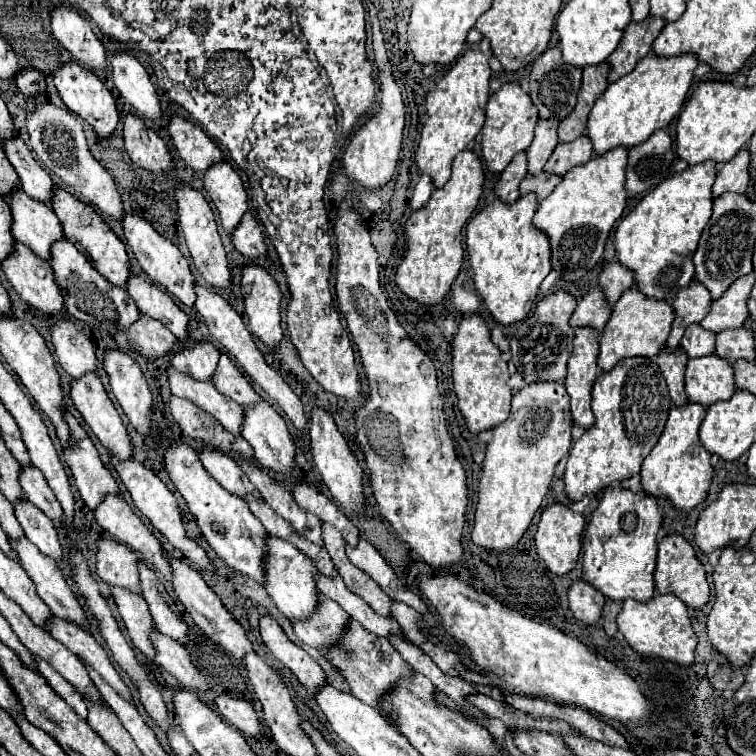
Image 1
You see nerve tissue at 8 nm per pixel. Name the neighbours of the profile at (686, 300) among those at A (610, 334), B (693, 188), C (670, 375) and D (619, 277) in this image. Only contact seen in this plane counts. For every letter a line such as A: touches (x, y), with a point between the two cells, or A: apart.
A: touches (671, 324)
B: touches (681, 290)
C: touches (670, 350)
D: apart

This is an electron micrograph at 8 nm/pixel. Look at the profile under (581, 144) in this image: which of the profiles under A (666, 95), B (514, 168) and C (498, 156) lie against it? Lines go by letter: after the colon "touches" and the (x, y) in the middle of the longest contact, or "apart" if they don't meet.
A: touches (590, 143)
B: apart
C: apart

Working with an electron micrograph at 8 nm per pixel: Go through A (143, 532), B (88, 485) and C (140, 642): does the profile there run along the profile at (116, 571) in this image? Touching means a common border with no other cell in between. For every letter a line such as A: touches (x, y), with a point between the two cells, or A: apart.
A: touches (126, 546)
B: apart
C: touches (123, 587)

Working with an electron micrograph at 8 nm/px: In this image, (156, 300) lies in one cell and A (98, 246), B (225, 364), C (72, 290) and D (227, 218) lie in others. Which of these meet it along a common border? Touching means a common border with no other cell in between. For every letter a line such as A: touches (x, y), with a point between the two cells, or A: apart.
A: touches (127, 278)
B: apart
C: touches (132, 299)
D: apart

